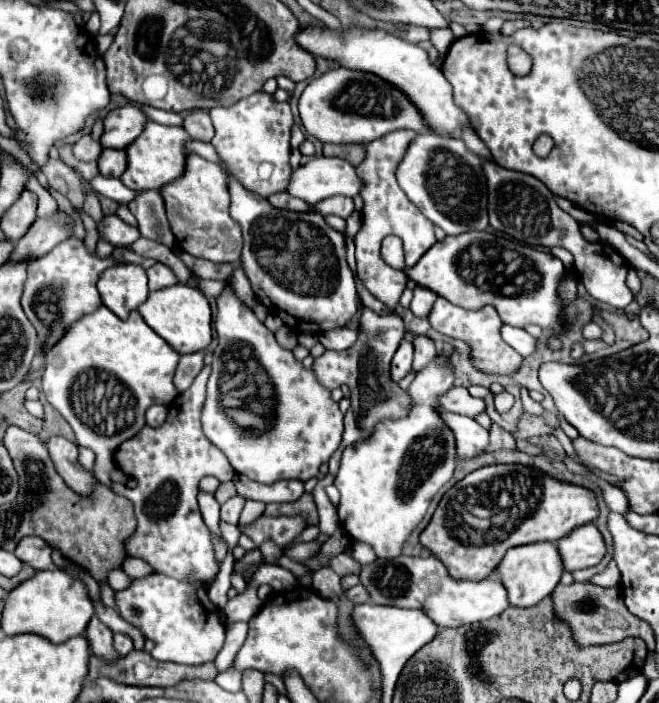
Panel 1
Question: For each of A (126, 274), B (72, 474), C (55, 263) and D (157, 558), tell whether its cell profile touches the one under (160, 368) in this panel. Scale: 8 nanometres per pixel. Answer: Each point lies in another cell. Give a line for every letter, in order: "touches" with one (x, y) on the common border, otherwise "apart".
A: touches (116, 314)
B: touches (94, 476)
C: touches (70, 325)
D: touches (122, 442)

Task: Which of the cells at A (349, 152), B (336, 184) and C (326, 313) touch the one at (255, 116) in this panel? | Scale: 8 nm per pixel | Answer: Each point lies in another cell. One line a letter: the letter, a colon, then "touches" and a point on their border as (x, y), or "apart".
A: apart
B: touches (288, 180)
C: touches (245, 187)

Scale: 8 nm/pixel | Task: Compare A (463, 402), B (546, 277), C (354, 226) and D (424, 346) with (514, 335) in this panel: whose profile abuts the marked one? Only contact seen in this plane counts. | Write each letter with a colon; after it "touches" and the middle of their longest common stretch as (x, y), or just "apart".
A: apart
B: touches (513, 325)
C: apart
D: apart

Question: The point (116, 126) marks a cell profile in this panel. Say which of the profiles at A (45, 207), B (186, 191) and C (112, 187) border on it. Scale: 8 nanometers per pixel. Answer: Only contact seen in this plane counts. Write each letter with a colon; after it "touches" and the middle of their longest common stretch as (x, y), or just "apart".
A: apart
B: apart
C: apart

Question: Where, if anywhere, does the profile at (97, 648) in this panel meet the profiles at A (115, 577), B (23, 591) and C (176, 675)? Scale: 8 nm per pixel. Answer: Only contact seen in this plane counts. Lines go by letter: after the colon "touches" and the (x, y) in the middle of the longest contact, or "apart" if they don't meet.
A: apart
B: touches (88, 622)
C: touches (101, 658)

